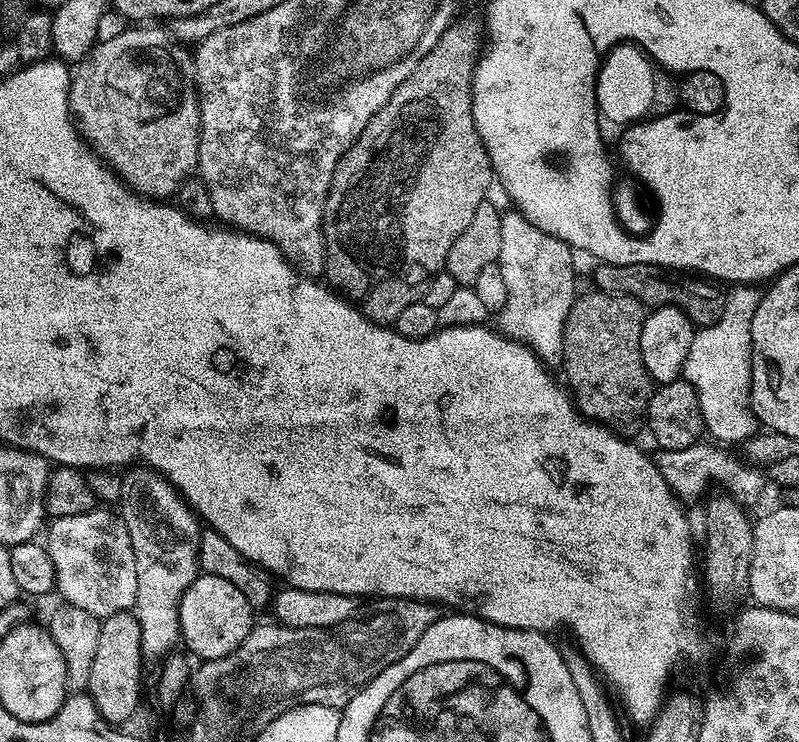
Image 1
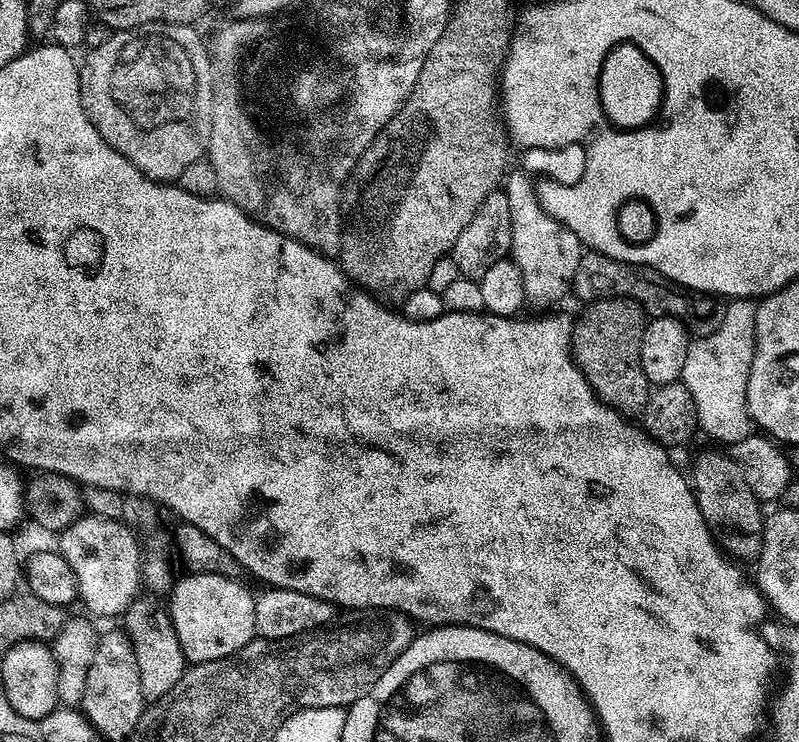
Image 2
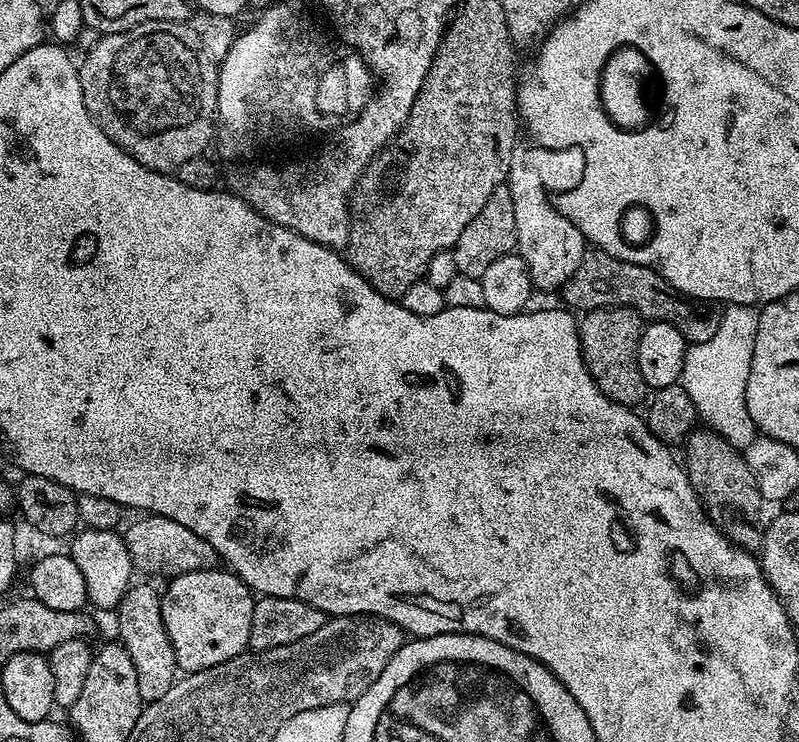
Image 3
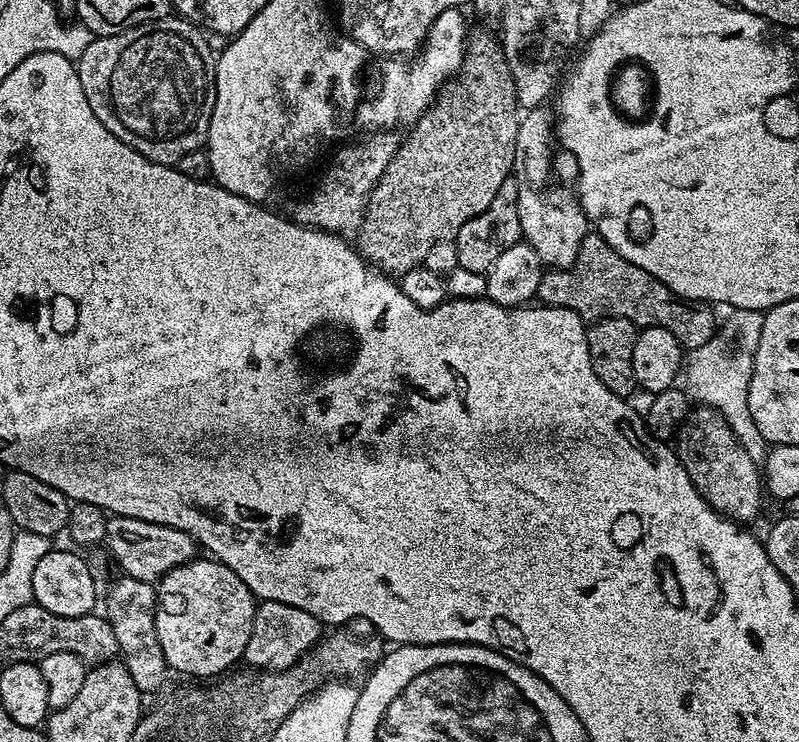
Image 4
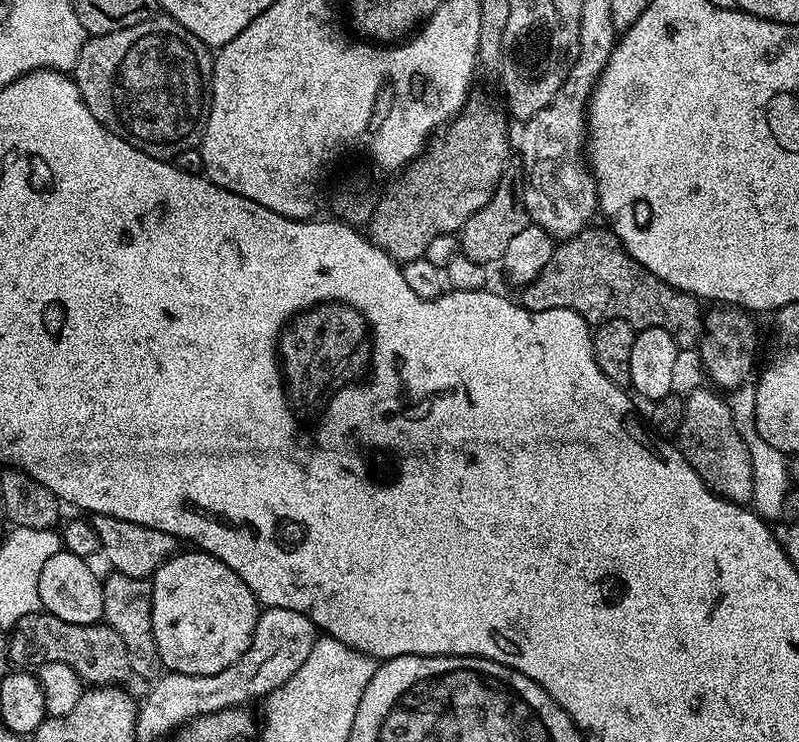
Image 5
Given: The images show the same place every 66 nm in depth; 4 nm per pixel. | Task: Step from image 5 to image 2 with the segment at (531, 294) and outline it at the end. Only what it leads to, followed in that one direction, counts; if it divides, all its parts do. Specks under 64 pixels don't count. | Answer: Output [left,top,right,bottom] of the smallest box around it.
[572,251,728,337]

